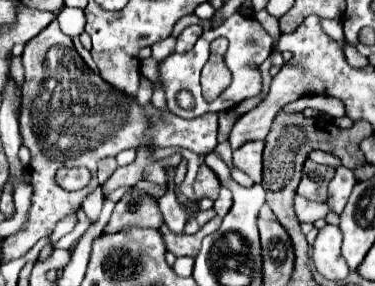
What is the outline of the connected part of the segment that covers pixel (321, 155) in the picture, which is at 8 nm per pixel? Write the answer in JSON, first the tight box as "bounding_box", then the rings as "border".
{"bounding_box":[309,150,341,168],"border":[[[313,150],[313,152],[309,154],[309,158],[311,158],[313,162],[317,162],[317,164],[327,164],[327,166],[333,166],[333,168],[337,168],[337,166],[341,164],[341,160],[339,160],[337,156],[327,154],[327,152],[323,152],[323,150]]]}

